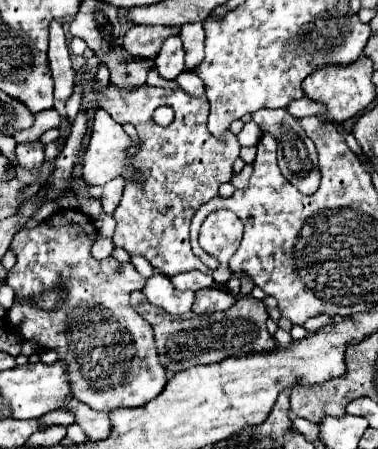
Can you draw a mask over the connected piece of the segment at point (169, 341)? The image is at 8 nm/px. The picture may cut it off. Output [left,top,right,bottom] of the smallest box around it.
[132,291,276,373]

